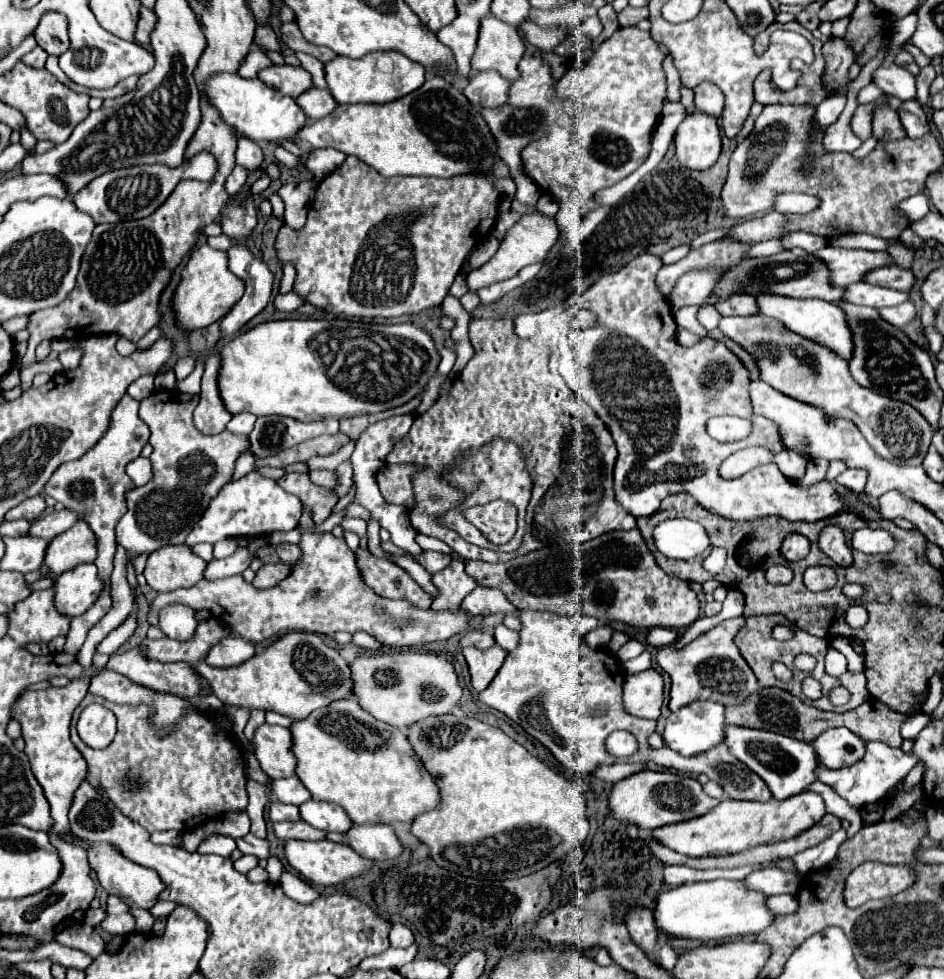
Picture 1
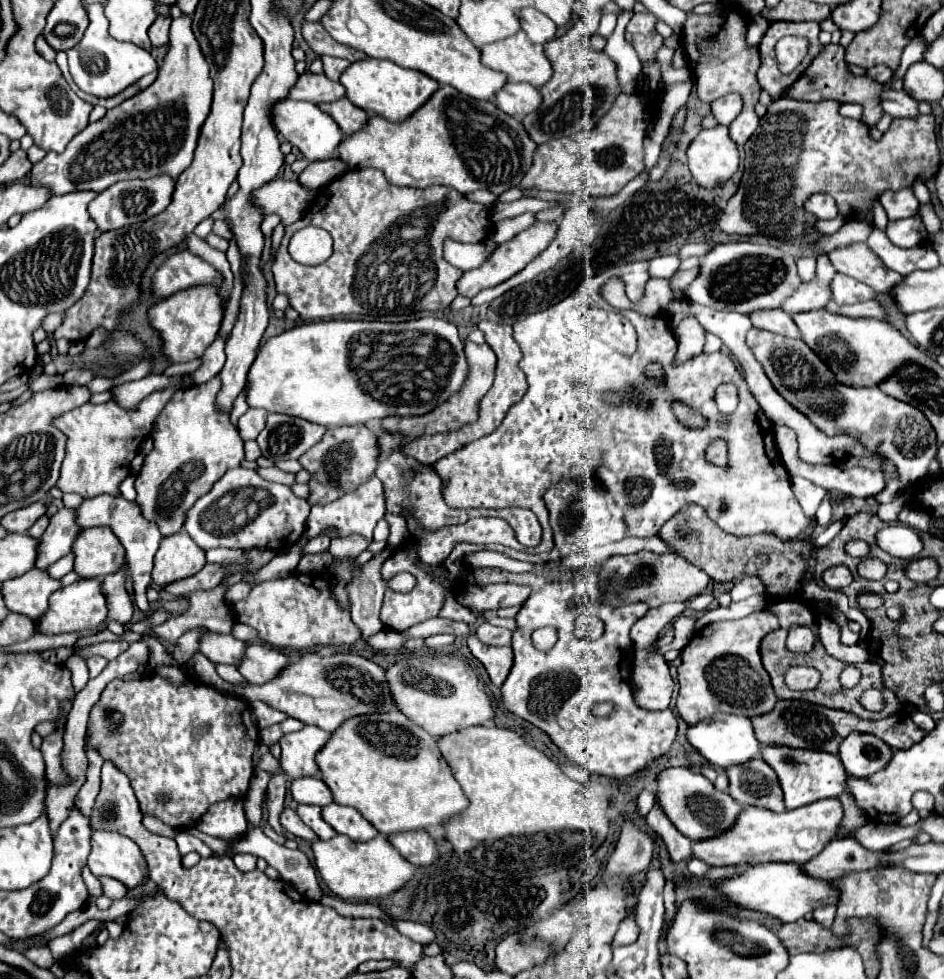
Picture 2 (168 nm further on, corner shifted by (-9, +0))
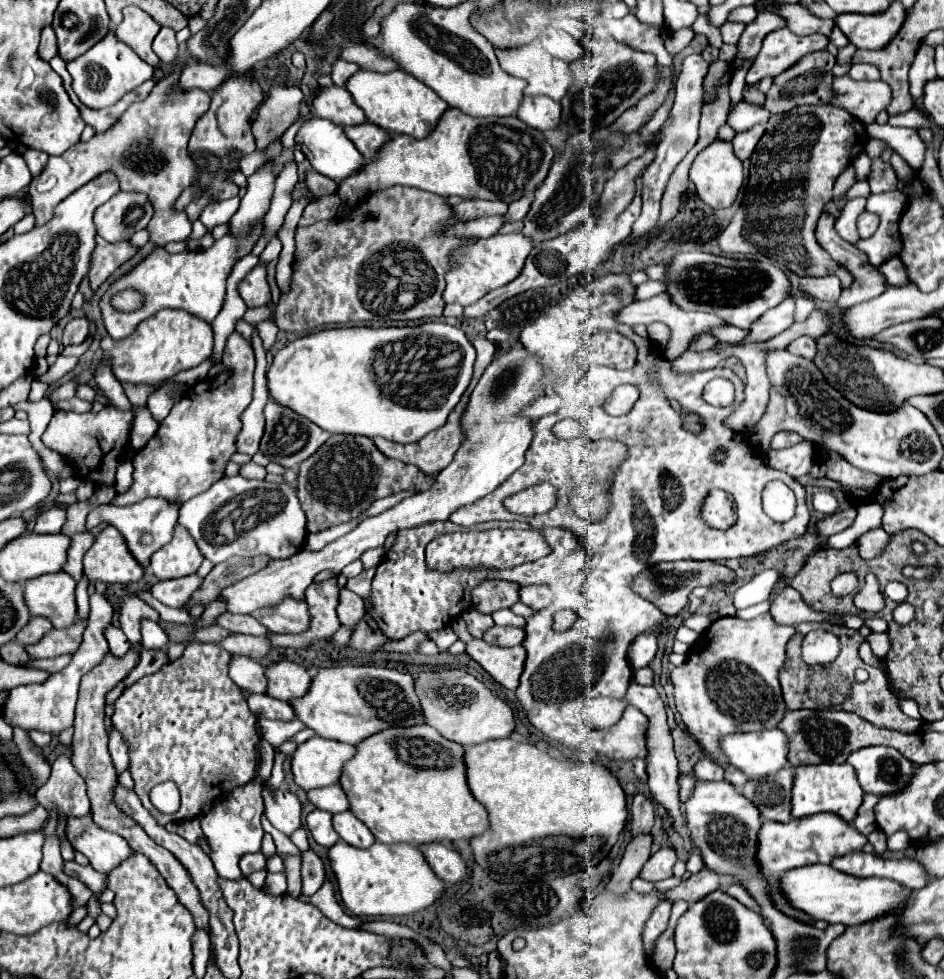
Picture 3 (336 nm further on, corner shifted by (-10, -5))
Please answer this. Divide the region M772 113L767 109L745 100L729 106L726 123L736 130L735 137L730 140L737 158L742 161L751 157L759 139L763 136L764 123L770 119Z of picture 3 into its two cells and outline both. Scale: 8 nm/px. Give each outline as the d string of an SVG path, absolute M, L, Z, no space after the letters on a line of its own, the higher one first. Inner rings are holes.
M745 100L737 102L734 106L729 106L727 111L726 123L728 127L736 132L744 132L759 123L767 123L772 113L767 109Z
M759 123L744 132L736 132L730 143L737 158L740 158L742 161L750 158L764 131L764 123Z

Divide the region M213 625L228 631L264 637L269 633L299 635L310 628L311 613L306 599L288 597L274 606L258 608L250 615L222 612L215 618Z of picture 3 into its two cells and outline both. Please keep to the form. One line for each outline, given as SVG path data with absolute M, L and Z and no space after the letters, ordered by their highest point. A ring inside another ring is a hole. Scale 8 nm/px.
M306 599L281 600L271 607L258 608L250 616L265 626L270 633L299 635L307 632L311 625L311 613Z
M229 611L219 614L219 616L215 618L213 625L225 628L225 630L228 631L237 631L264 637L270 633L270 630L267 630L265 626L256 622L250 615L232 615Z

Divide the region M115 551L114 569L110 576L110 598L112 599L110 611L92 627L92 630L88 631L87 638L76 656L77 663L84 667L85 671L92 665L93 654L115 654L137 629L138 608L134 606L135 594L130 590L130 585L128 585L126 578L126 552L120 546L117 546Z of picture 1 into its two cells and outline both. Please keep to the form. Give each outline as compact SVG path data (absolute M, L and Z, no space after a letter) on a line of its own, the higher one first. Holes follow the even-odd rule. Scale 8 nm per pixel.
M117 546L115 551L114 569L110 576L110 611L88 631L87 638L76 656L77 663L84 667L85 671L92 665L91 659L96 653L97 644L103 641L112 629L116 629L134 609L135 594L130 590L126 578L126 552L120 546Z
M134 606L132 613L130 613L116 629L112 629L103 641L97 644L96 653L100 653L101 655L115 654L123 643L135 633L137 629L137 609L138 608Z

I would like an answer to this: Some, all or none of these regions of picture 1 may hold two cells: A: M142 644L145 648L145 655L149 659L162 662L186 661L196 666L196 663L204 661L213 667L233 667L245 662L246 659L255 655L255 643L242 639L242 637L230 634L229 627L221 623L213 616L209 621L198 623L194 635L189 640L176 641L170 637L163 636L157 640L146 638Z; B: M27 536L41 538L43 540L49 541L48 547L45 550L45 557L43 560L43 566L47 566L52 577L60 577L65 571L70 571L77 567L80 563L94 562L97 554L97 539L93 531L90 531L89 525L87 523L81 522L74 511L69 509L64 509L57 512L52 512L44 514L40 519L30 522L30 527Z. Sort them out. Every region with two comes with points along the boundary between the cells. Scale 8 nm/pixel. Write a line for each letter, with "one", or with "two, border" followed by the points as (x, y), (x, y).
A: two, border (229, 634), (216, 641), (207, 650), (204, 660)
B: two, border (78, 520), (63, 530), (49, 541)

